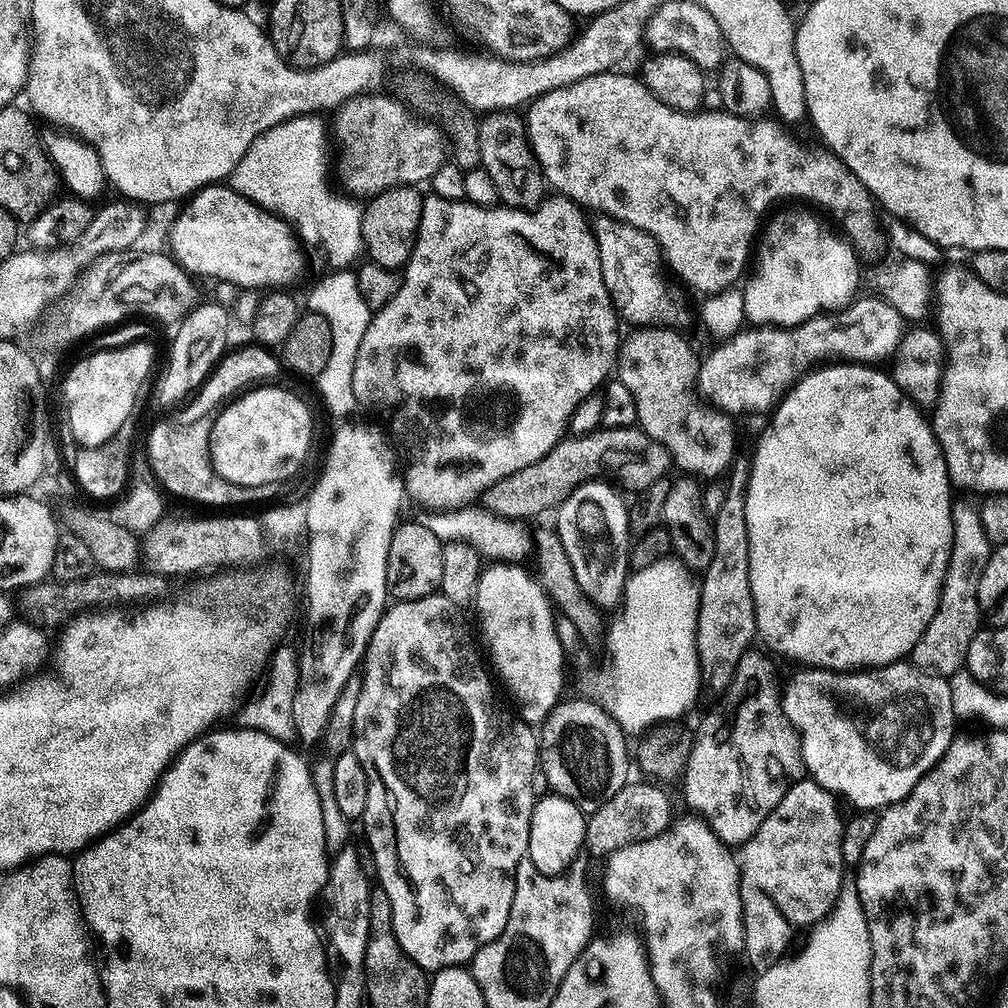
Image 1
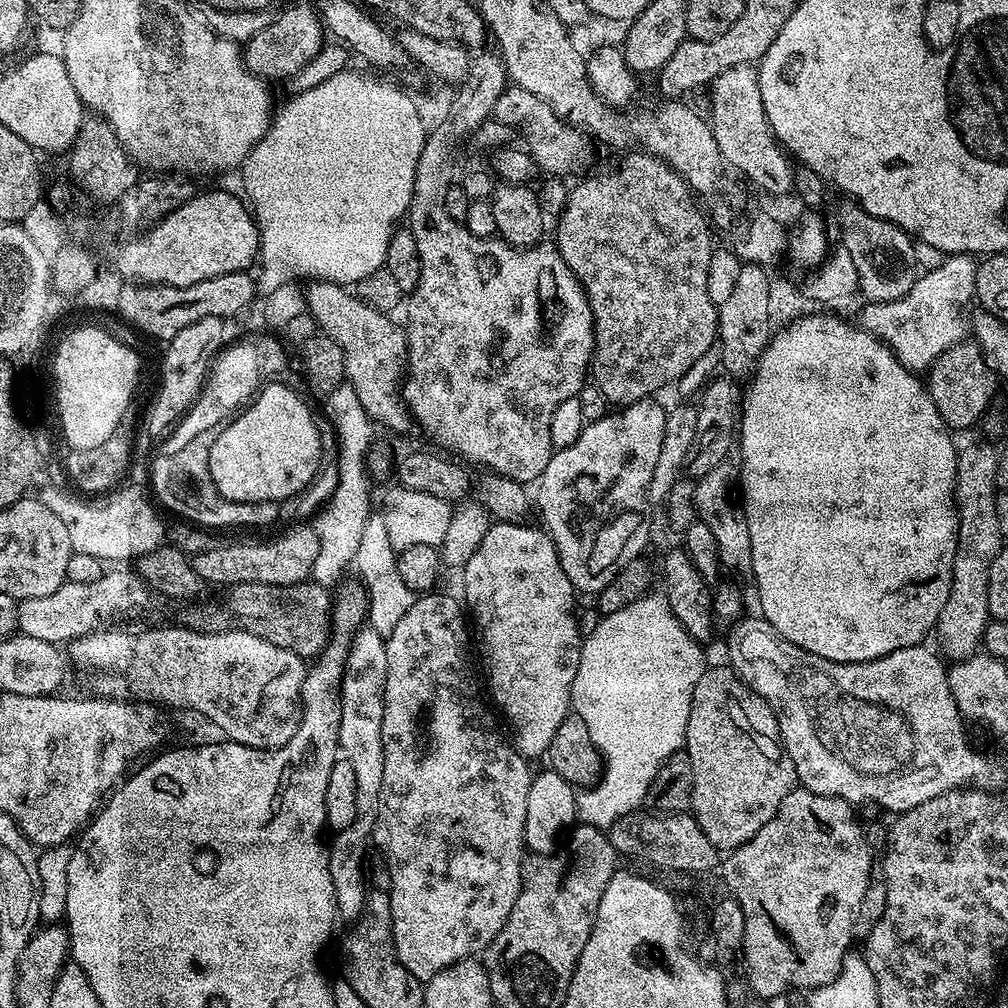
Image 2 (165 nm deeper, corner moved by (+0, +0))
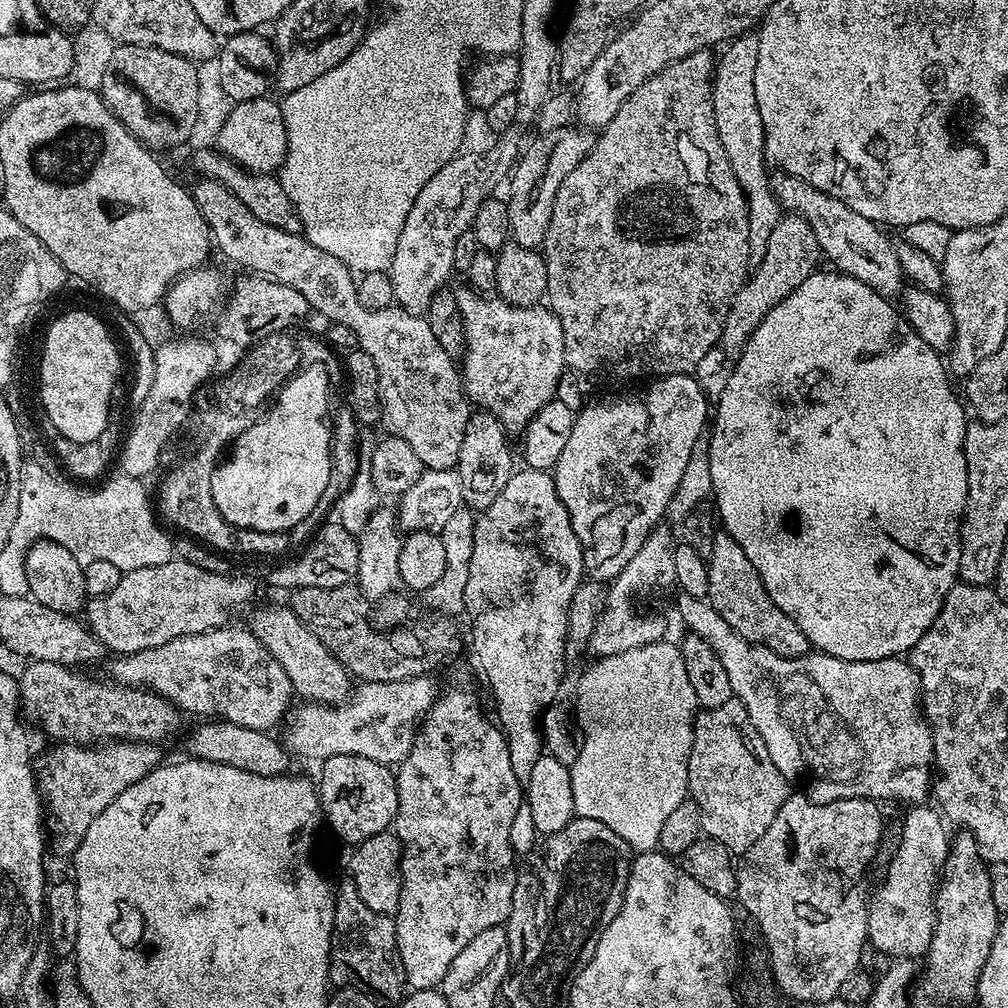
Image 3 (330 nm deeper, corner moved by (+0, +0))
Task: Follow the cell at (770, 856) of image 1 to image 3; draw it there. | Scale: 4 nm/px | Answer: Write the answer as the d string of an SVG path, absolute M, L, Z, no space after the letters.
M803 794L789 795L782 810L774 814L770 830L758 838L742 854L744 865L738 868L735 895L760 927L762 943L768 952L772 976L784 996L792 992L792 948L796 960L808 968L824 968L824 992L835 1000L843 993L845 982L857 975L860 959L868 944L868 905L870 888L864 879L880 844L880 808L874 800L846 798L825 804L815 804Z

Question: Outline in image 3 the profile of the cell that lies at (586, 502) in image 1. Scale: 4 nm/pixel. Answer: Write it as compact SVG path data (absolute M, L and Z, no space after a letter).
M695 375L687 376L665 376L657 379L656 384L645 396L632 396L629 400L608 400L605 404L592 404L580 409L574 430L570 430L570 439L566 441L566 447L562 454L558 454L558 462L554 469L554 479L556 481L556 494L566 508L566 514L570 514L570 526L574 534L578 534L578 542L582 546L582 558L584 559L584 570L587 579L598 580L601 582L611 582L616 575L626 566L626 562L641 549L643 542L651 534L653 528L665 519L668 503L671 496L678 488L678 482L685 473L686 462L690 459L690 454L694 451L694 444L698 441L701 433L705 431L706 425L710 420L710 402L704 398L704 392L700 389L700 384L696 381Z

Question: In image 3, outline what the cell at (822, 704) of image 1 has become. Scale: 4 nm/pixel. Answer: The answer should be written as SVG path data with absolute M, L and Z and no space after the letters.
M679 593L678 597L678 614L684 622L686 629L691 635L696 635L704 642L713 647L714 654L721 659L722 666L726 669L726 675L730 678L732 695L740 701L746 714L753 726L758 730L774 766L778 766L786 779L793 785L801 784L803 795L815 804L825 804L835 800L845 800L846 798L862 798L863 800L874 800L885 802L884 800L912 800L908 802L924 802L930 796L930 789L934 784L934 757L932 754L932 725L924 719L922 711L922 693L920 691L920 679L918 674L912 669L911 663L900 656L887 656L881 660L843 660L827 656L825 652L819 650L809 651L807 656L798 658L789 658L788 656L779 656L774 654L774 650L766 650L757 644L746 642L726 621L714 610L712 604L707 599L694 598L693 595Z

